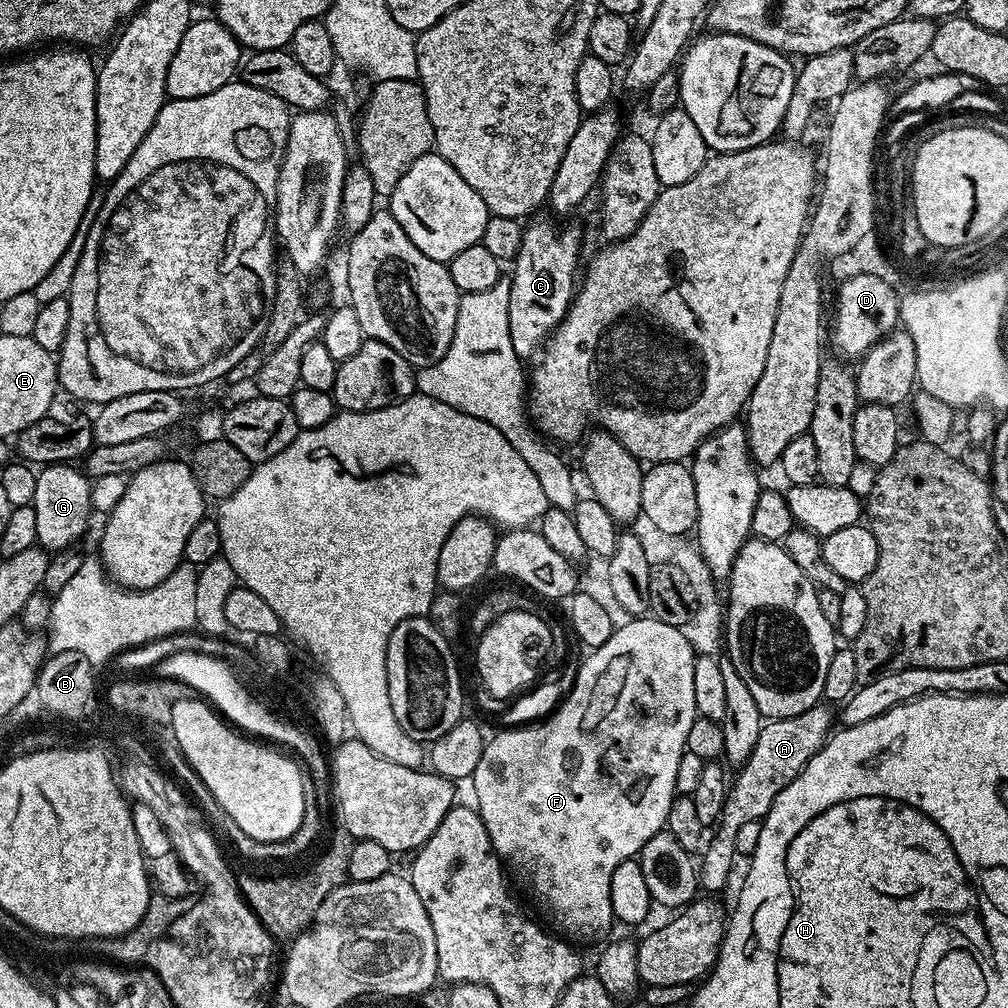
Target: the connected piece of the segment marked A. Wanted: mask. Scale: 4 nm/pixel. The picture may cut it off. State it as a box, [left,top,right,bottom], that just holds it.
[698,702,834,894]

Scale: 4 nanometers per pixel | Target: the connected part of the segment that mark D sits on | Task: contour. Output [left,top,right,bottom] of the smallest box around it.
[830,274,900,358]

